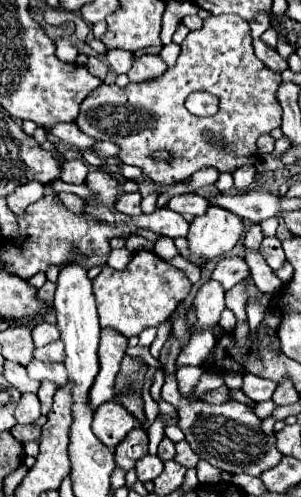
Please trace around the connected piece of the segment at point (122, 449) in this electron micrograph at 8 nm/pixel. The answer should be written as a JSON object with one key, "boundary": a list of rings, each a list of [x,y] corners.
{"boundary":[[[133,428],[133,432],[115,448],[115,464],[117,468],[129,472],[137,464],[137,460],[143,458],[145,454],[147,454],[147,432],[141,428]]]}

